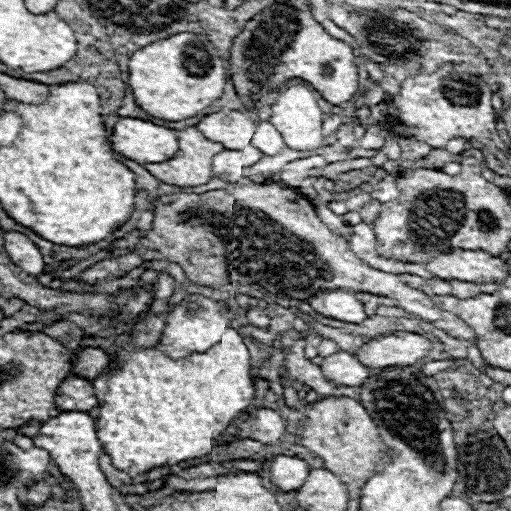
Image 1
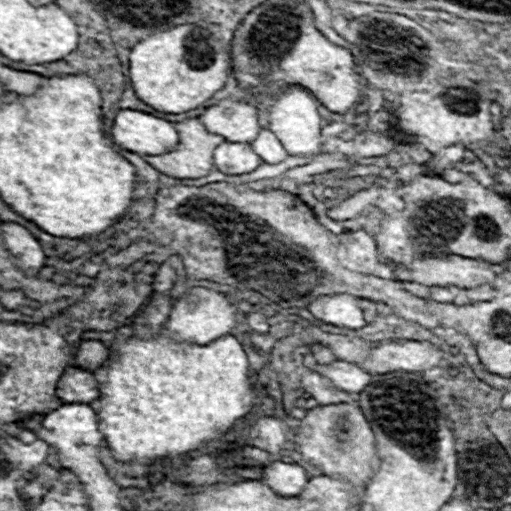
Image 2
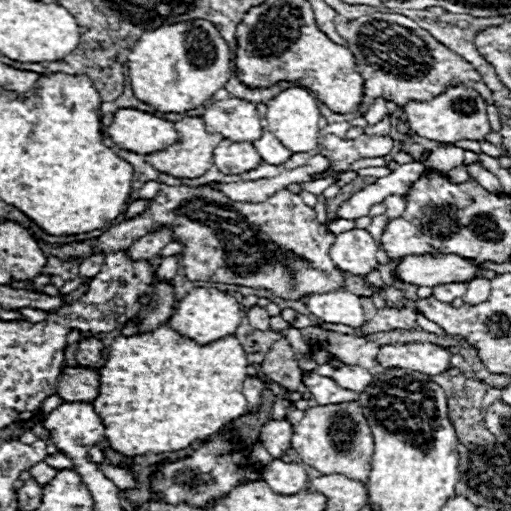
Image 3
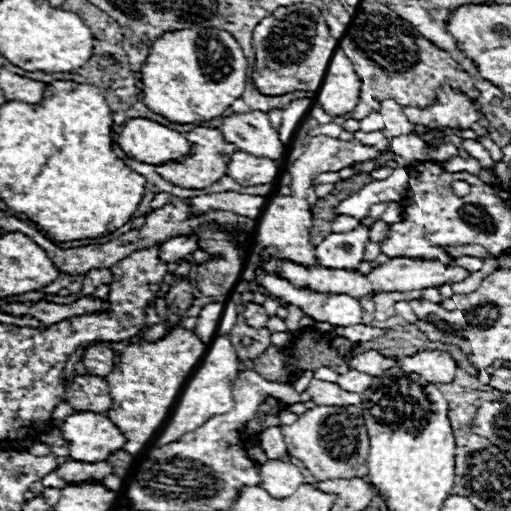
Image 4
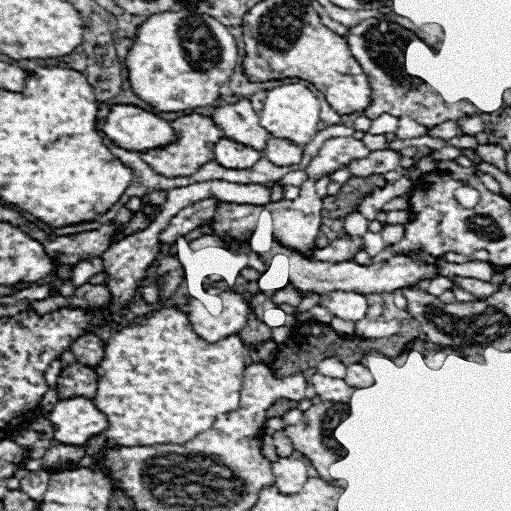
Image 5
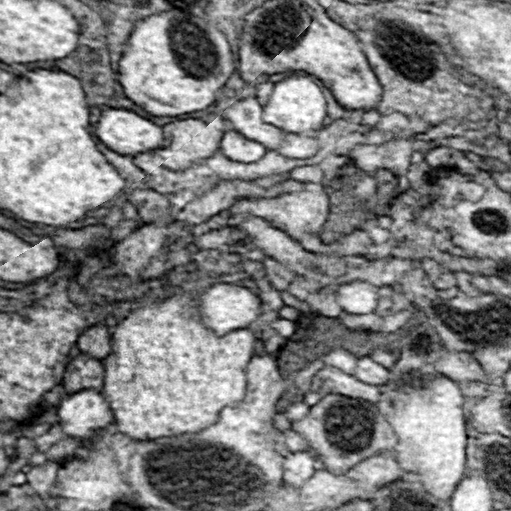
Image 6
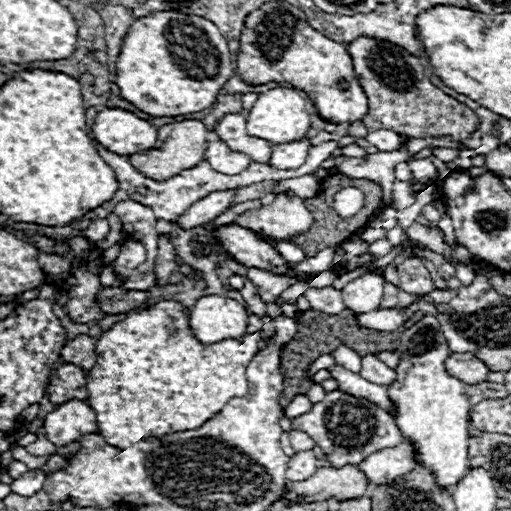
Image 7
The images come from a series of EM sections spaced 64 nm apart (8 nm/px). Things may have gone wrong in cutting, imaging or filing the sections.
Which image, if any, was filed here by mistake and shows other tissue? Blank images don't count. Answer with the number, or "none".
none

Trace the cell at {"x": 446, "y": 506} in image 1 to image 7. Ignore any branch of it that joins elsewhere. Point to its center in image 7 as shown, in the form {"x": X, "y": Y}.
{"x": 475, "y": 496}

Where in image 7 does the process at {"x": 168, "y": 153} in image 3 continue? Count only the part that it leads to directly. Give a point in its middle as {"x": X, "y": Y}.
{"x": 181, "y": 146}

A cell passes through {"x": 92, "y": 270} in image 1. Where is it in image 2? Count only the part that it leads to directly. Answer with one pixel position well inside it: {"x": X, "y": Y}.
{"x": 131, "y": 255}

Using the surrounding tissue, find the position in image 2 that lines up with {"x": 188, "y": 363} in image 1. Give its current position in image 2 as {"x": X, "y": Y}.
{"x": 189, "y": 356}

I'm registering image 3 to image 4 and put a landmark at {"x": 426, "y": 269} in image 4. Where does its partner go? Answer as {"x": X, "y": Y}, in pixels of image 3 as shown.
{"x": 429, "y": 265}

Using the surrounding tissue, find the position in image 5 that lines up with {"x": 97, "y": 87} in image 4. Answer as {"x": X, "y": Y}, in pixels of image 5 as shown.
{"x": 85, "y": 76}

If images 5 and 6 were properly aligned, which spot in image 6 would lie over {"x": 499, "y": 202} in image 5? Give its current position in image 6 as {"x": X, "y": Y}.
{"x": 506, "y": 197}

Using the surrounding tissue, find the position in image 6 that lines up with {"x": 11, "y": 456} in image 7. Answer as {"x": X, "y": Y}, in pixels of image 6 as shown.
{"x": 27, "y": 444}

